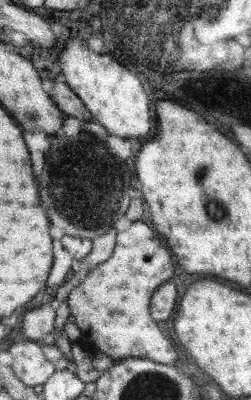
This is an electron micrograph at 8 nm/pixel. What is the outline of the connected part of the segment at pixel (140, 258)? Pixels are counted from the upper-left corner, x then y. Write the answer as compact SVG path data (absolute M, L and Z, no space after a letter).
M135 221L125 231L115 236L115 248L112 256L98 268L91 270L85 279L68 297L70 314L81 331L79 343L89 351L100 350L112 360L135 357L155 361L159 364L175 364L177 350L175 346L161 334L153 314L149 314L149 302L154 293L173 276L173 260L167 246L157 238L157 234L145 224Z

